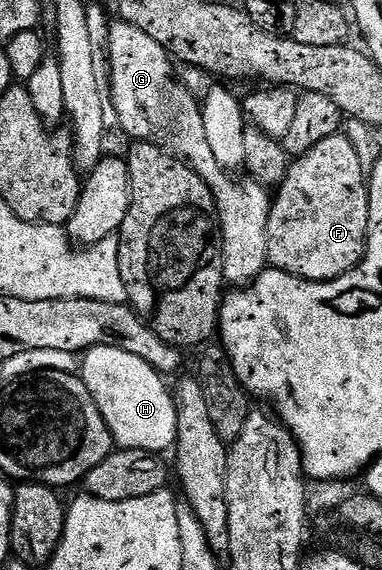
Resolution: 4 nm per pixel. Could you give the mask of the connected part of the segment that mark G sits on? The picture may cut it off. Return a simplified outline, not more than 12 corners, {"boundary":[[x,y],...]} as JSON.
{"boundary":[[110,24],[121,132],[214,193],[224,276],[267,269],[272,194],[212,156],[199,99],[148,32]]}

